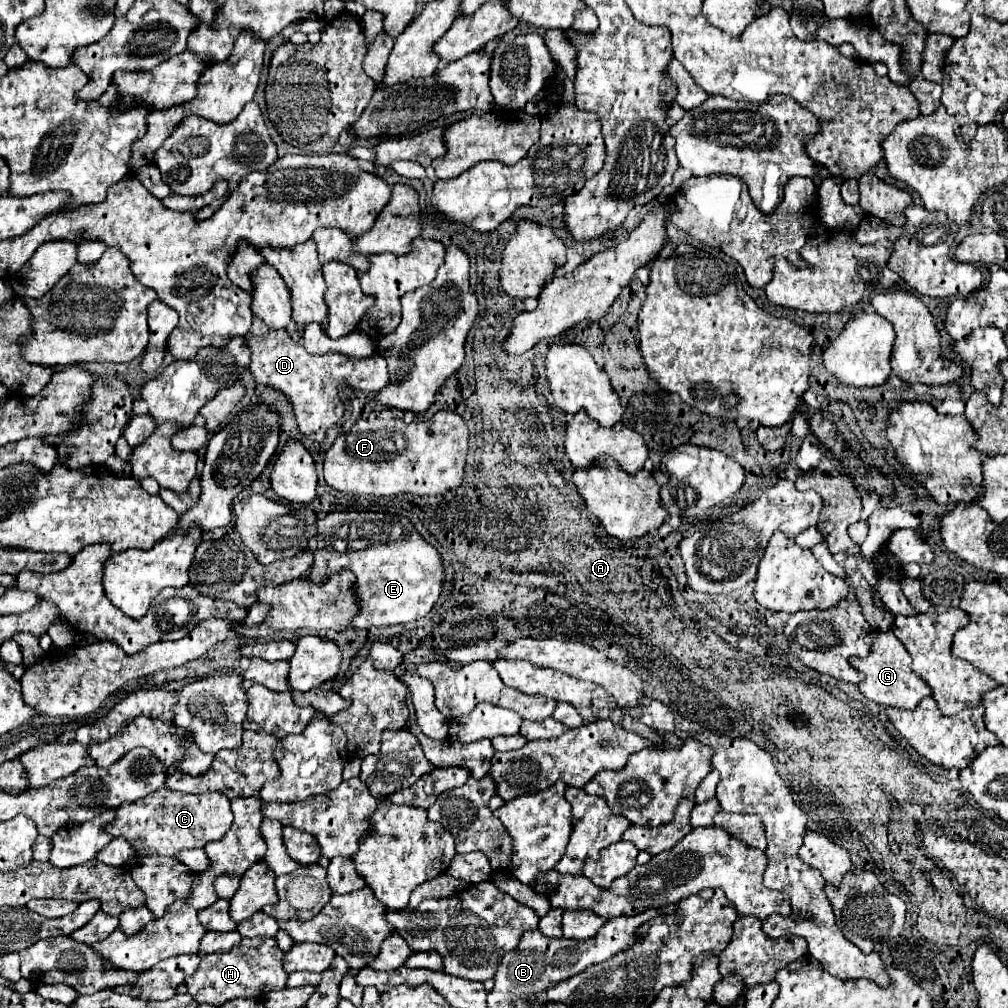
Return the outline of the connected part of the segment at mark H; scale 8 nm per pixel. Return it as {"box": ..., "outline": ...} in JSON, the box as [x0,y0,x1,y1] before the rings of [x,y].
{"box":[185,938,289,1004],"outline":[[[243,938],[239,946],[233,946],[225,954],[205,954],[193,976],[185,978],[188,993],[199,1004],[223,1004],[233,998],[257,998],[263,1000],[271,990],[283,990],[289,974],[283,970],[283,952],[275,938]]]}

